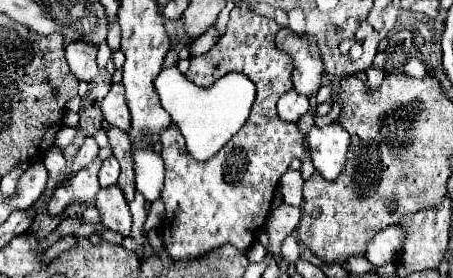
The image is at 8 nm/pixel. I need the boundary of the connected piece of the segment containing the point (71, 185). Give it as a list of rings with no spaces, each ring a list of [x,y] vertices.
[[[94,159],[90,165],[80,169],[72,179],[68,179],[66,185],[58,185],[48,203],[48,215],[56,217],[64,213],[72,203],[80,205],[80,203],[94,201],[100,191],[100,183],[98,183],[100,165],[102,159]]]

